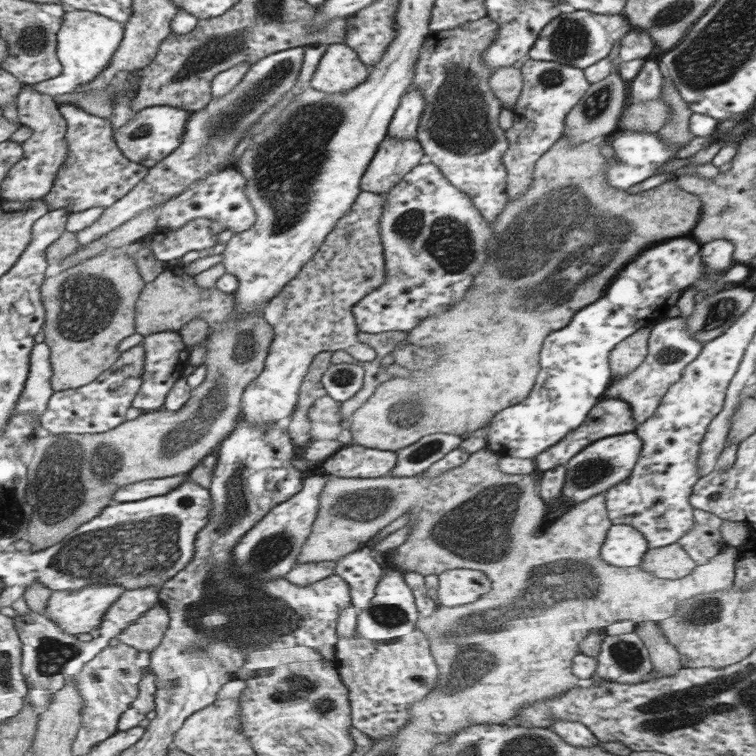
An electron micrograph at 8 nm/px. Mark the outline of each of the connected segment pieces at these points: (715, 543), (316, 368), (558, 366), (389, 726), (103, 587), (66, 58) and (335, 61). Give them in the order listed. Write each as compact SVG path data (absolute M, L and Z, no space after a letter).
M695 510L695 530L691 534L685 534L677 544L683 546L685 552L699 564L707 564L715 554L721 552L727 544L721 536L721 524L723 520L719 516L711 516L709 512Z
M331 352L325 354L317 354L311 362L311 368L307 370L307 376L303 378L303 386L295 404L295 410L291 414L291 418L287 418L285 422L285 430L287 434L297 440L299 444L293 444L301 450L301 446L307 442L307 432L309 432L309 420L307 420L307 408L313 404L313 400L317 400L319 396L327 396L321 388L321 376L327 372L325 368L329 366L329 356Z
M689 236L665 240L661 244L651 246L649 250L641 252L641 258L635 258L625 266L623 272L617 274L617 278L609 284L609 294L605 298L599 298L597 302L577 310L573 314L573 320L565 330L557 330L549 334L549 342L545 342L545 350L541 350L541 378L537 378L537 390L525 398L525 402L513 404L499 414L493 416L491 424L487 428L487 450L497 452L499 458L511 456L511 458L523 458L523 460L535 460L539 454L547 452L555 444L561 442L567 434L575 432L579 424L589 416L593 406L605 398L605 392L611 384L611 370L609 370L609 354L611 350L637 334L637 330L645 330L661 320L667 318L669 310L675 306L677 298L681 298L681 292L689 286L693 286L701 276L701 260L699 260L699 246L697 242L689 240Z
M357 630L351 638L337 638L335 646L335 668L345 680L349 690L351 706L351 726L365 734L369 740L395 740L395 736L409 726L411 712L409 708L421 702L421 696L435 690L437 666L429 654L429 644L425 632L413 630L407 636L401 636L391 642L373 642L363 638Z
M99 582L99 584L89 584L81 590L63 590L55 592L53 598L49 600L49 620L57 622L65 632L69 634L83 634L83 632L93 632L93 628L99 628L103 616L109 614L109 610L117 604L117 600L125 594L125 586L117 582Z
M69 10L65 16L63 30L59 32L59 42L57 42L57 56L63 64L63 74L59 78L39 82L33 88L37 92L43 92L43 94L49 94L55 98L61 94L83 92L85 86L93 84L107 68L113 66L113 58L117 56L117 50L121 50L123 38L125 38L123 22L117 22L113 18L107 18L107 16L95 14L95 12Z
M345 44L327 46L313 78L307 82L311 88L325 94L345 94L355 90L369 78L371 70L357 60L355 52Z

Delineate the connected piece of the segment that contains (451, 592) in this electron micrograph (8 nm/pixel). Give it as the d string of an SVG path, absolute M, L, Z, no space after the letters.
M457 568L437 576L437 600L441 606L461 606L479 600L491 590L489 578L479 568Z

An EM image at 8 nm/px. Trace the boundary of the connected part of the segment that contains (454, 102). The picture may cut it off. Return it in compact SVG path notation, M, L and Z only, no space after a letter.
M489 16L465 22L453 30L431 32L421 44L413 64L413 82L407 90L419 92L425 102L417 124L417 142L425 152L425 160L435 164L449 182L467 192L489 224L493 224L509 204L509 172L503 164L509 138L497 130L501 100L495 98L491 86L485 82L491 74L485 54L497 34L499 24Z

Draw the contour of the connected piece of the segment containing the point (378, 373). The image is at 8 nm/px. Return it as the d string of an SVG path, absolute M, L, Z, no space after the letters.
M359 332L357 334L357 342L369 344L377 352L377 356L371 362L359 362L359 366L365 370L363 386L349 400L341 402L341 416L343 416L343 420L349 420L349 416L353 412L357 412L357 408L363 406L369 400L369 396L373 394L373 390L379 384L383 384L383 382L387 382L387 380L393 378L389 374L387 366L381 366L381 360L383 360L383 356L387 356L389 352L393 352L393 346L401 344L403 340L407 340L405 332L381 332L381 334L363 334L363 332Z

